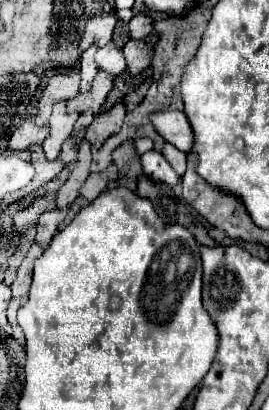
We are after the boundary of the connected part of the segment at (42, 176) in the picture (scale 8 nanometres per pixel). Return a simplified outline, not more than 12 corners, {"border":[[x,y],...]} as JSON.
{"border":[[32,145],[30,163],[36,175],[16,199],[30,195],[62,171],[58,159],[46,161],[40,145]]}

